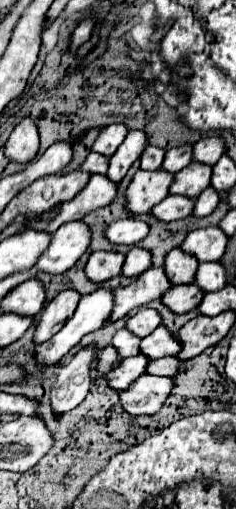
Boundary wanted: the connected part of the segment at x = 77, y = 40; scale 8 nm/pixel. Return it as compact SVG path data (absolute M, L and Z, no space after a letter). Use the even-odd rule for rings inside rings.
M83 19L77 29L73 31L73 37L71 37L71 49L75 51L81 43L85 43L89 37L91 37L91 31L93 31L93 19Z

